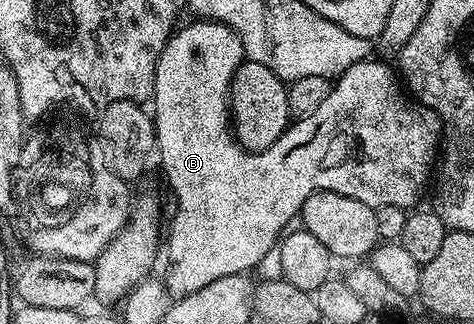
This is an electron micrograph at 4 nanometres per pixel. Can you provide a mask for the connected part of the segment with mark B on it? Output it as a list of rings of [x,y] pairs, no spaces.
[[[192,20],[189,26],[181,25],[169,38],[168,43],[162,48],[162,56],[158,56],[156,65],[156,79],[154,92],[150,99],[151,109],[154,111],[154,125],[156,127],[155,153],[160,154],[160,166],[168,177],[168,186],[176,197],[176,211],[172,214],[172,227],[166,230],[166,246],[168,242],[168,275],[163,275],[162,281],[173,299],[184,298],[190,292],[198,292],[198,288],[206,288],[213,280],[222,276],[230,276],[237,272],[255,271],[258,260],[270,252],[270,248],[278,245],[282,235],[289,229],[288,214],[299,215],[302,204],[312,194],[319,190],[338,192],[338,196],[350,196],[350,200],[362,200],[362,204],[373,208],[389,206],[408,210],[415,207],[424,190],[424,185],[429,185],[434,174],[434,163],[438,158],[438,151],[442,146],[442,127],[440,117],[428,106],[421,106],[406,93],[405,87],[398,81],[398,74],[384,62],[365,60],[346,68],[346,72],[335,79],[326,100],[320,107],[304,117],[297,117],[285,130],[284,135],[270,148],[265,150],[246,150],[234,137],[232,120],[230,117],[230,95],[232,92],[232,78],[238,72],[240,63],[245,61],[242,40],[234,33],[232,27],[211,20]]]

